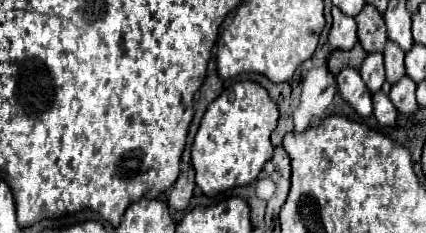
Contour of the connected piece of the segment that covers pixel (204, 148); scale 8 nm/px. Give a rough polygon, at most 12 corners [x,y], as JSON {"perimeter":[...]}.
{"perimeter":[[254,81],[214,99],[192,145],[196,185],[250,185],[272,159],[276,103]]}

